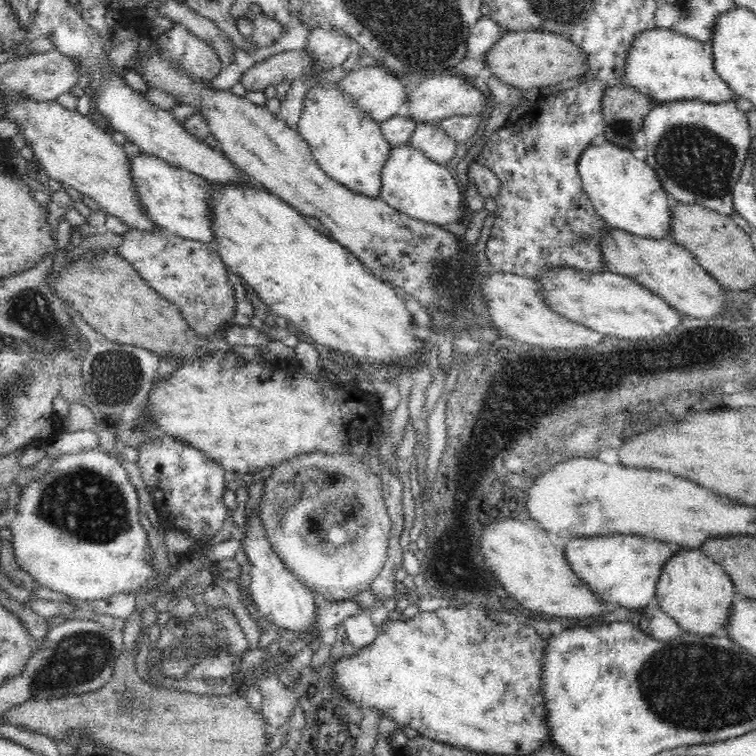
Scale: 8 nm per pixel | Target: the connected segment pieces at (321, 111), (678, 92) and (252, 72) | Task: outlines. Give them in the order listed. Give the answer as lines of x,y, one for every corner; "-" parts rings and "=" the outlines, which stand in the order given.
318,84
308,90
296,129
308,143
318,166
330,178
354,193
378,197
380,170
390,154
391,144
384,138
380,123
360,110
351,98
337,89
336,84
=
648,28
636,34
635,42
627,52
624,82
657,104
677,100
714,103
736,101
736,93
714,69
712,50
710,41
704,43
673,30
=
305,49
286,50
254,63
244,74
242,86
246,90
264,91
268,86
279,82
292,83
302,73
309,71
313,58

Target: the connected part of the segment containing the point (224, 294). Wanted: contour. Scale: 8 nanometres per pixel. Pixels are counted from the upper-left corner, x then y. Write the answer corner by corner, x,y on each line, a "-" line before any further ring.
144,230
128,232
125,241
115,250
123,260
140,274
145,282
156,289
163,298
172,302
181,312
188,325
199,335
210,335
214,331
232,324
237,304
234,297
234,279
228,277
226,265
215,252
212,244
177,237
164,230

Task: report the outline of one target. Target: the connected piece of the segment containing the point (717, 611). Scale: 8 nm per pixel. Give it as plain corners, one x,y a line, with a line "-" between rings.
680,548
666,564
656,582
658,606
674,618
684,632
713,635
724,628
730,618
732,602
738,596
728,573
699,549

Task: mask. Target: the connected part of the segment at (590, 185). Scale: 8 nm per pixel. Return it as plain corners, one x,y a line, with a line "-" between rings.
603,139
590,144
578,158
578,174
594,209
611,228
637,234
637,237
672,240
672,206
678,201
668,196
654,169
646,160
636,159
630,148

